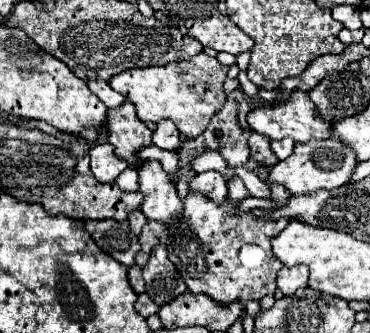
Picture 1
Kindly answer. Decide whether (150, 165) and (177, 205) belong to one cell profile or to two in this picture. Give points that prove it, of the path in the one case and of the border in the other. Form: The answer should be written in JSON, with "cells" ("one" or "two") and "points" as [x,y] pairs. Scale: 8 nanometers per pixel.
{"cells":"one","points":[[151,179],[172,192]]}

